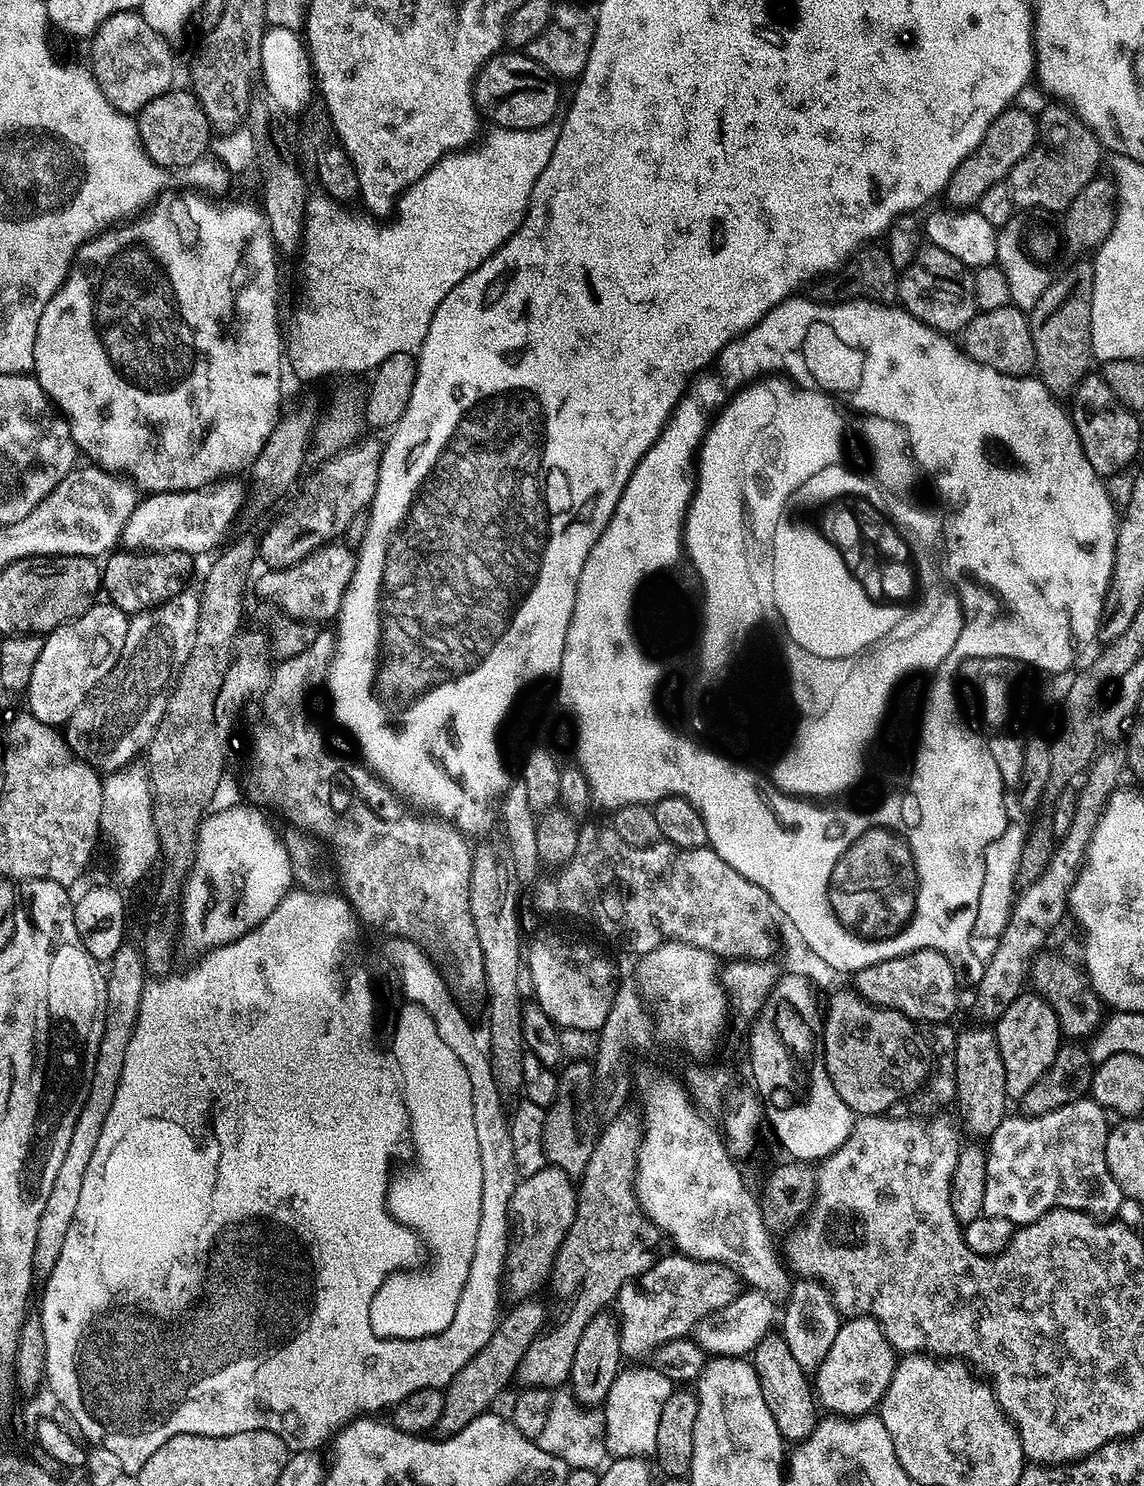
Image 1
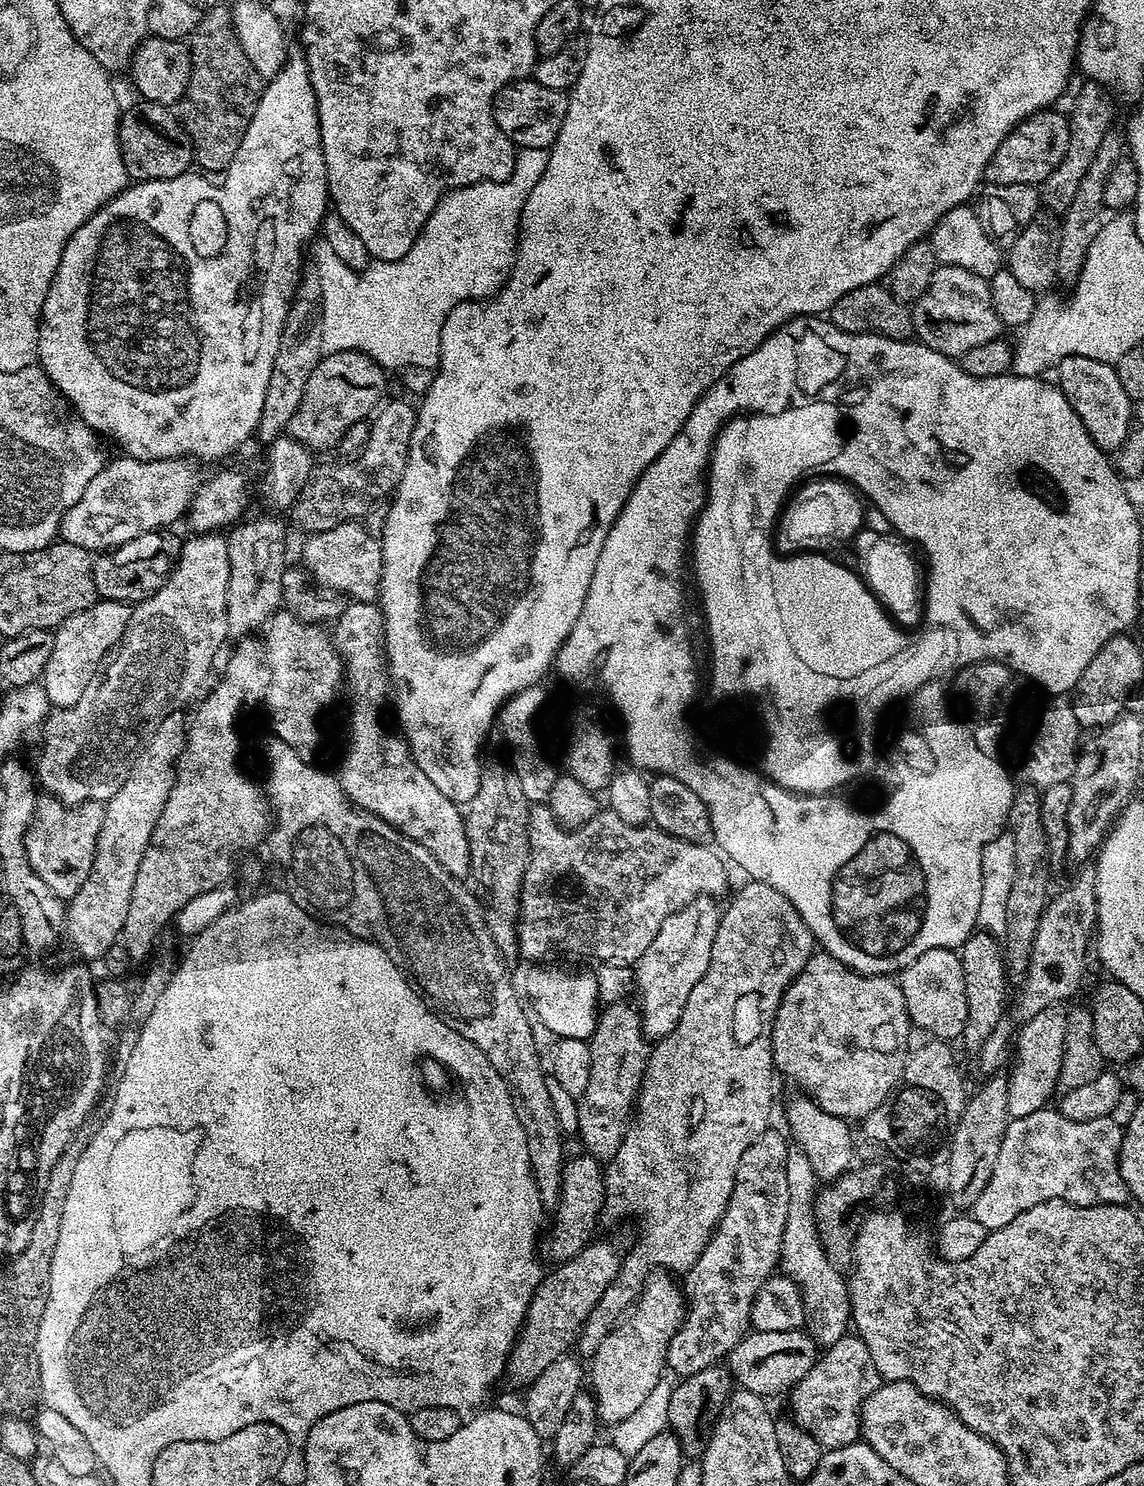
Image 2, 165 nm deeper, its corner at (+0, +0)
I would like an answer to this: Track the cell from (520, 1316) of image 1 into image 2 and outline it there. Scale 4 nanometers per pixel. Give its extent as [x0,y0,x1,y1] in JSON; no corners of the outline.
[506,1239,622,1386]

